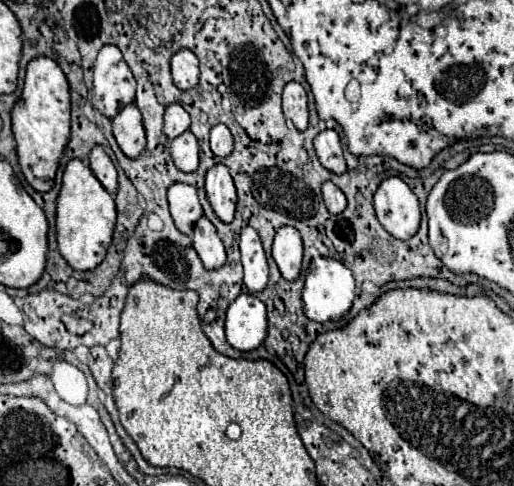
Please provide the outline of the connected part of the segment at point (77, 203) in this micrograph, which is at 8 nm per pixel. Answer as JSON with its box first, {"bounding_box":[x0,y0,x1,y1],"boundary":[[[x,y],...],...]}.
{"bounding_box":[56,159,116,271],"boundary":[[[72,159],[64,169],[62,189],[56,207],[56,233],[62,257],[76,271],[90,271],[98,267],[112,243],[114,225],[116,225],[116,203],[112,195],[102,187],[102,183],[94,177],[92,169],[84,161]]]}

